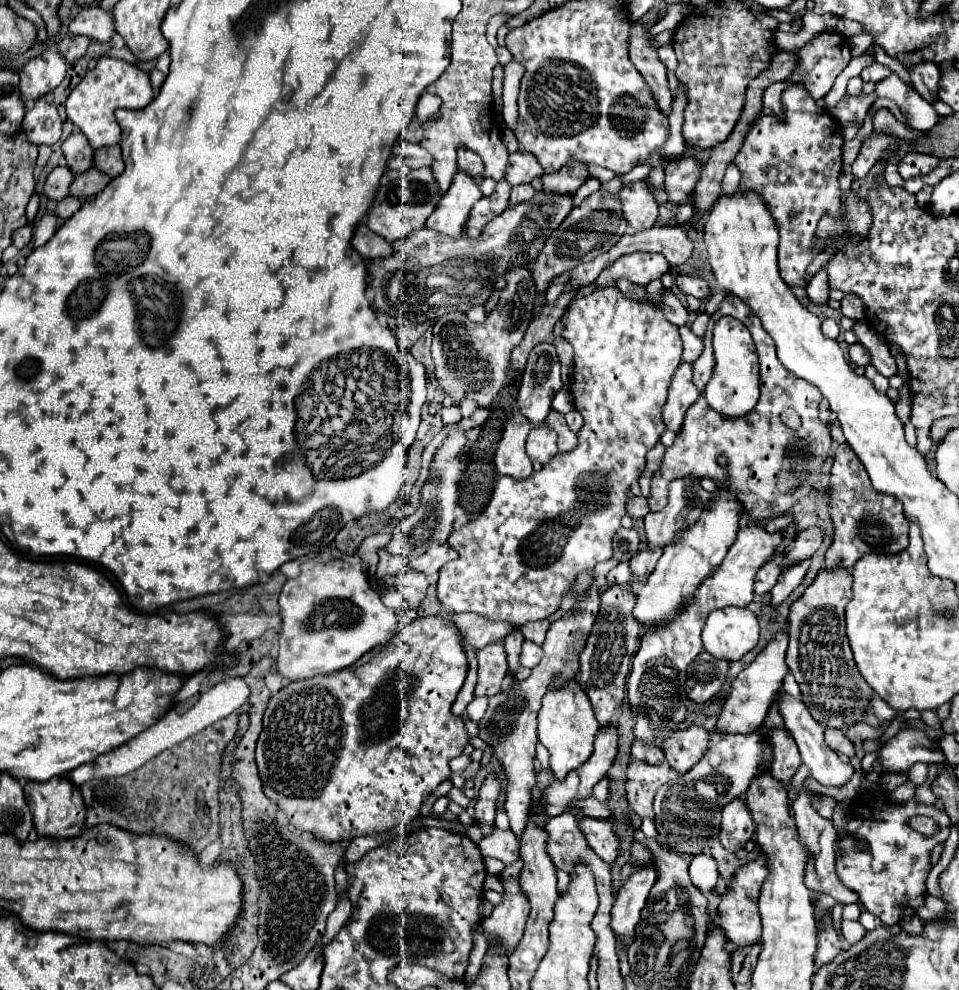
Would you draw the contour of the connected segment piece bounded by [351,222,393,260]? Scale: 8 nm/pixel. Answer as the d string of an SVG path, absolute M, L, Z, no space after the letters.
M359 222L357 224L357 230L355 230L353 238L351 238L351 244L367 260L385 258L387 254L393 252L393 244L389 244L387 240L381 240L371 230L367 230L367 224L365 222Z

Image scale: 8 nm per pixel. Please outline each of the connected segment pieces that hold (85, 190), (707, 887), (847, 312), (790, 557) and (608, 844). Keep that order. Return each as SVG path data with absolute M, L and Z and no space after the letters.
M91 168L91 170L75 176L75 180L71 184L71 196L79 198L79 200L87 200L93 194L97 194L99 190L103 190L107 186L107 182L111 182L111 178L107 174L103 174L97 168Z
M697 854L689 864L689 874L691 874L691 882L703 894L711 892L715 888L715 884L717 884L717 878L719 878L715 858L709 856L709 854Z
M845 294L843 300L841 300L841 312L843 312L843 316L863 320L865 318L863 300L859 296L855 296L855 294Z
M817 526L815 528L807 528L807 530L797 534L797 538L791 544L791 550L785 554L785 560L787 562L807 560L807 558L811 558L817 552L821 542L823 542L823 530L817 528Z
M581 818L581 832L599 858L605 862L615 862L619 856L619 838L615 838L615 830L607 820Z

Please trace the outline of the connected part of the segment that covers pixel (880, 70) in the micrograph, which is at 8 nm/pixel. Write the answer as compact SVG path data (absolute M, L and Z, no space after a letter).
M873 62L871 66L867 66L867 68L863 68L863 72L861 72L861 78L863 78L863 82L881 82L883 78L887 78L891 74L891 70L887 68L887 66L883 66L883 64L879 64L879 62Z

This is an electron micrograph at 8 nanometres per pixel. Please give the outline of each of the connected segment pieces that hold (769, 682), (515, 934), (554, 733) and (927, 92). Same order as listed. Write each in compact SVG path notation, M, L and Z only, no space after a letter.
M779 632L773 636L773 640L763 648L763 652L733 680L731 694L721 710L717 730L721 734L751 734L767 716L767 710L771 708L771 702L775 702L775 694L781 690L781 682L785 674L789 672L785 664L785 652L787 652L789 636L787 632Z
M523 860L505 866L501 870L501 882L505 888L503 900L495 906L491 918L485 920L485 936L489 942L501 940L505 950L511 954L523 936L523 928L529 914L529 902L519 886L519 874L523 868Z
M575 680L563 686L563 690L549 690L543 698L539 712L539 742L549 752L549 768L557 780L567 778L571 770L577 770L593 754L593 740L599 730L599 722L593 714L587 694Z
M923 62L919 66L913 66L909 70L911 74L911 80L913 80L913 86L915 90L919 92L921 98L925 98L927 102L935 102L939 100L939 76L941 76L941 70L931 64L931 62Z

